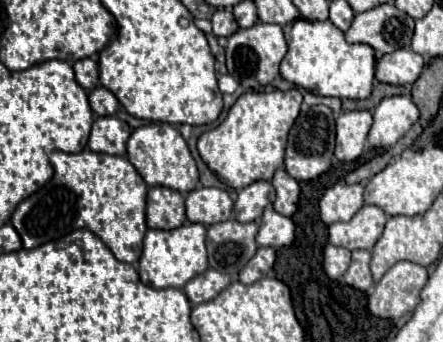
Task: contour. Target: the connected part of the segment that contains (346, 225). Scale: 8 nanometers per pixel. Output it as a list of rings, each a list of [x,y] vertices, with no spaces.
[[[365,204],[349,222],[335,222],[329,226],[329,242],[349,250],[371,250],[383,234],[387,214],[373,204]]]

